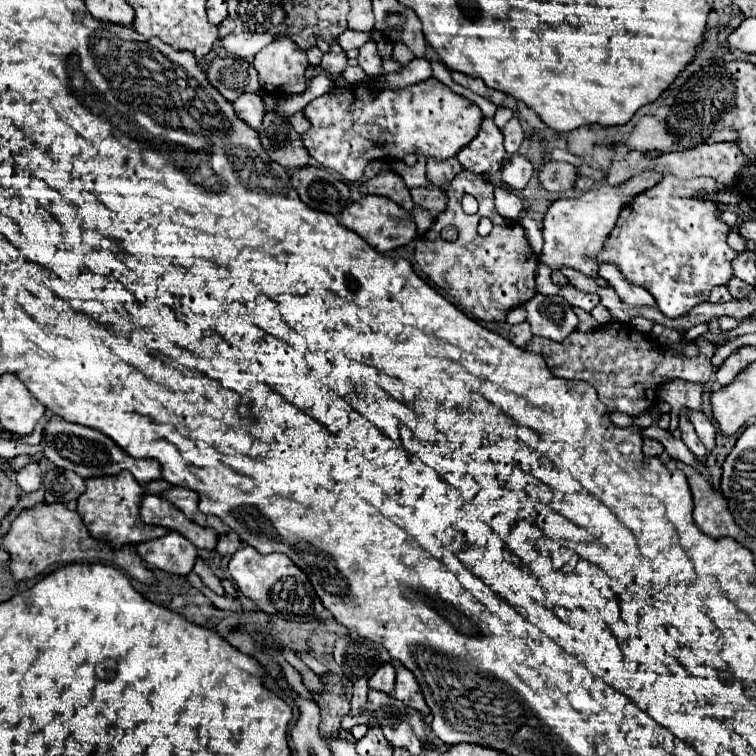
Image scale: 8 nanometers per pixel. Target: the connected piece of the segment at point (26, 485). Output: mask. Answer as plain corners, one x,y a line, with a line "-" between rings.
28,464
16,472
16,482
24,492
36,492
42,484
42,472
38,464

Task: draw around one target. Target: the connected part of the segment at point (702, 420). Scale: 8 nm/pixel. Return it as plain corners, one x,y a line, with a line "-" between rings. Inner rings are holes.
690,410
690,420
698,432
698,438
700,442
706,446
708,452
712,452
716,448
716,426
702,414
702,412
696,412
696,410

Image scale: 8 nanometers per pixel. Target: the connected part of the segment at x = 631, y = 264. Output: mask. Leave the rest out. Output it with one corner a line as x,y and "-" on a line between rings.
664,176
654,188
638,194
618,216
618,222
608,236
598,262
614,262
620,266
630,282
644,286
656,300
658,310
668,318
688,314
696,304
710,298
710,290
716,284
726,284
732,278
732,258
736,252
726,244
728,226
716,220
716,204
708,198
694,198
696,192
716,192
712,178
680,180
676,176

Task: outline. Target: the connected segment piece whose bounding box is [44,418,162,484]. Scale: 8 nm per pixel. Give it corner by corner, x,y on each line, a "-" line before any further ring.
52,418
44,426
44,434
48,434
48,446
44,450
44,456
54,466
74,470
82,478
112,476
112,474
118,474
120,470
130,470
140,484
148,484
152,480
162,478
162,470
152,458
132,458
130,454
120,450
120,446
116,446
116,442
112,442
106,434
100,434
94,428
80,426
80,424
74,424
74,422
66,422
62,418

